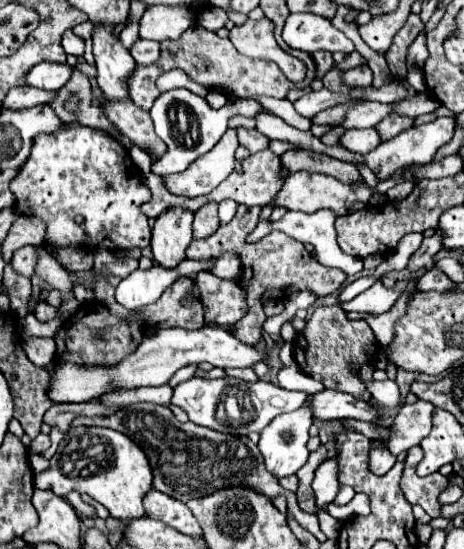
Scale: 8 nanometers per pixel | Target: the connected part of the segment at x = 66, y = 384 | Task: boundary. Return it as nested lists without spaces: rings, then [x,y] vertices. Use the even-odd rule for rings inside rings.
[[[202,327],[196,331],[186,329],[158,329],[156,333],[148,333],[138,345],[138,349],[120,361],[114,367],[80,367],[72,363],[64,363],[58,367],[56,375],[52,375],[48,397],[54,403],[82,403],[90,399],[98,399],[100,395],[116,389],[136,389],[146,385],[164,385],[170,381],[170,377],[186,365],[198,365],[202,361],[214,365],[214,367],[250,367],[256,361],[264,361],[266,357],[250,345],[244,345],[236,341],[228,331],[224,329],[212,329]]]

